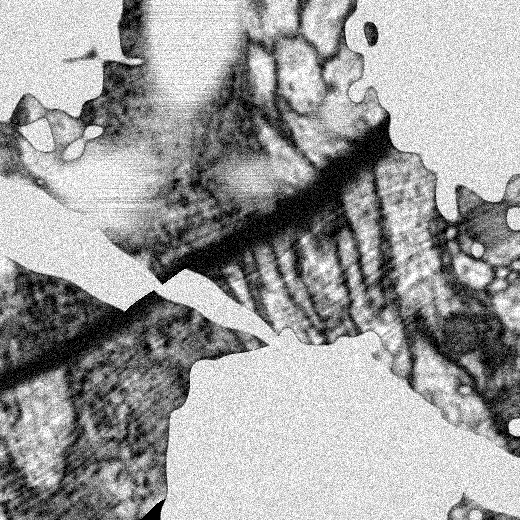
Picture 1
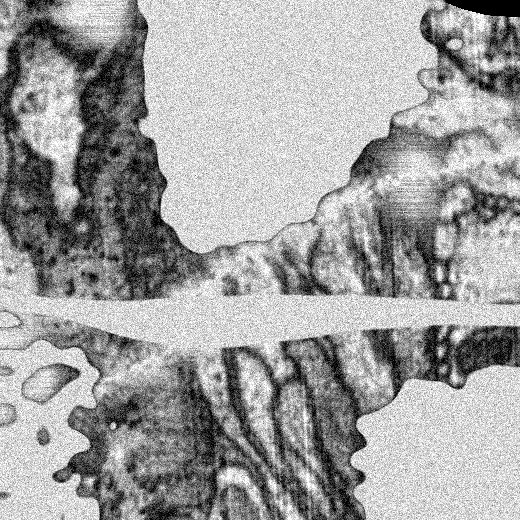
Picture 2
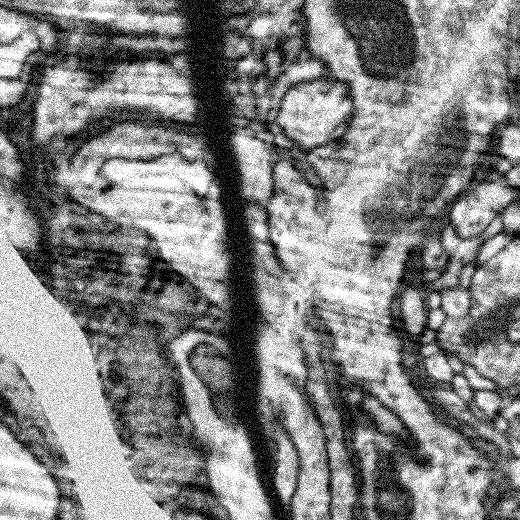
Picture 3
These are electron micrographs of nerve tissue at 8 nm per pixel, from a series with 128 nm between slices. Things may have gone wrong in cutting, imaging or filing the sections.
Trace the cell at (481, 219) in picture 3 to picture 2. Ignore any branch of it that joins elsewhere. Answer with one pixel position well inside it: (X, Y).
(460, 199)

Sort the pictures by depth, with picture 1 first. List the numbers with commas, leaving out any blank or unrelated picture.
1, 2, 3

